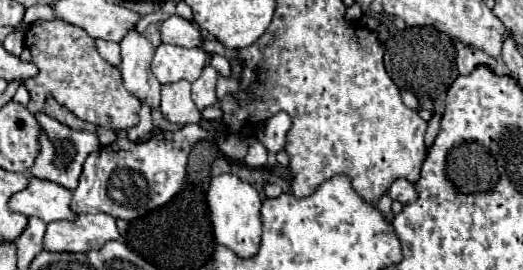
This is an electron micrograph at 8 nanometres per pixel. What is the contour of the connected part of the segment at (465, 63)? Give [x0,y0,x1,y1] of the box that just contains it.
[455,43,499,75]

